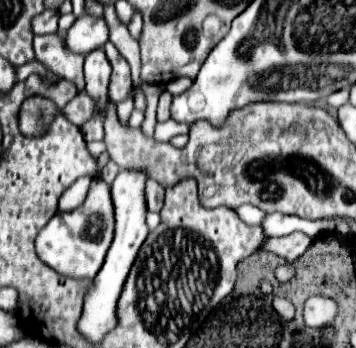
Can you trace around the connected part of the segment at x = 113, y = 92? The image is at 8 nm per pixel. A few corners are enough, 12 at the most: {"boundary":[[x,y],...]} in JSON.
{"boundary":[[104,44],[112,66],[110,100],[120,102],[132,88],[130,66],[114,48]]}

